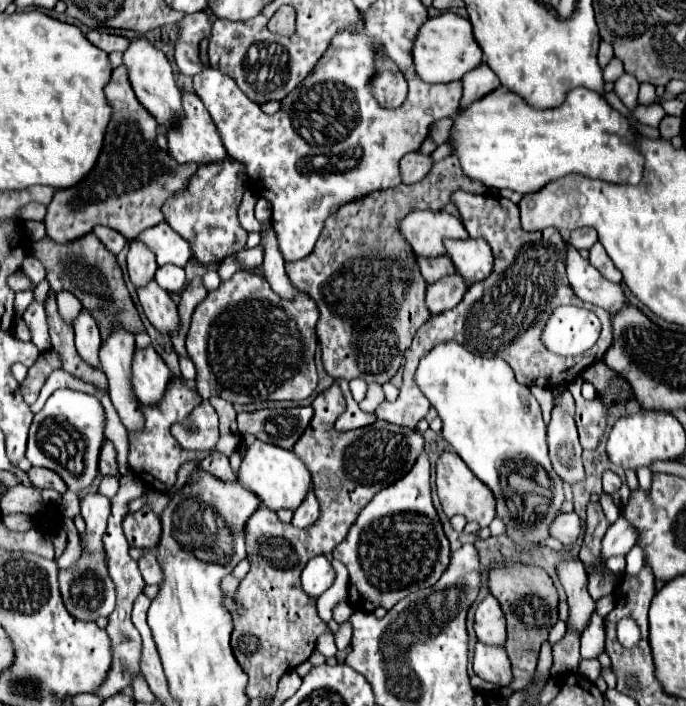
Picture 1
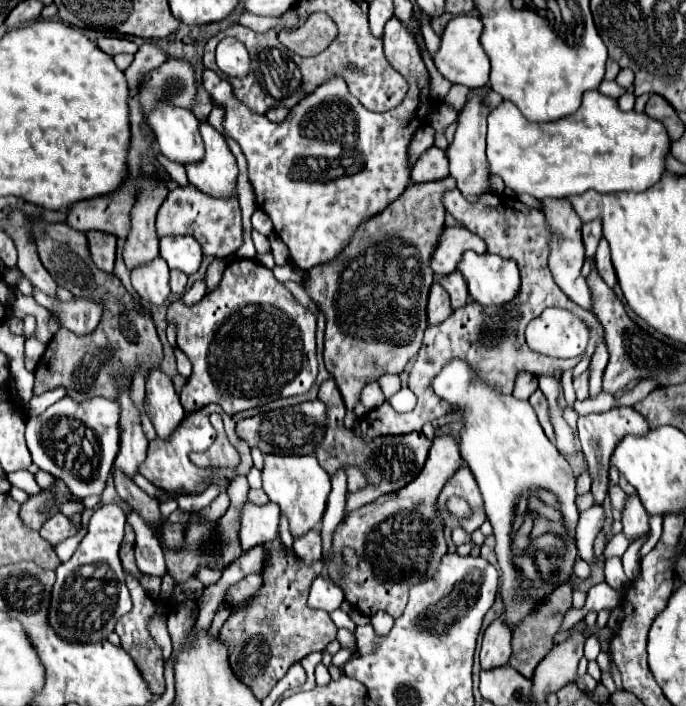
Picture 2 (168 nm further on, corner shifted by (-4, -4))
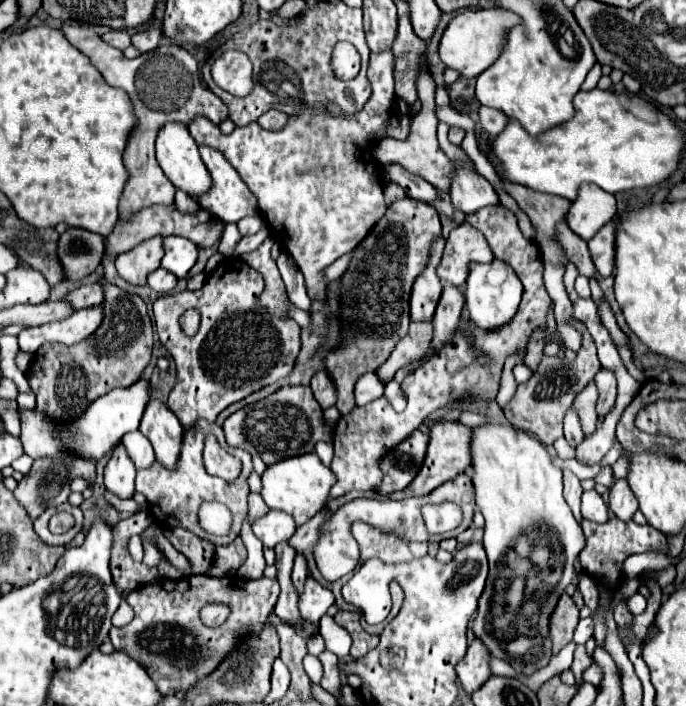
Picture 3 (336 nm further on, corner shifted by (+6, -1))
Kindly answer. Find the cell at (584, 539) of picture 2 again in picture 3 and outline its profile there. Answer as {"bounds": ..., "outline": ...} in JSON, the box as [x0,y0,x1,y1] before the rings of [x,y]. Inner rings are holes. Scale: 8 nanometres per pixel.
{"bounds":[582,490,608,522],"outline":[[[596,490],[582,494],[582,516],[592,522],[606,522],[608,520],[608,508]]]}

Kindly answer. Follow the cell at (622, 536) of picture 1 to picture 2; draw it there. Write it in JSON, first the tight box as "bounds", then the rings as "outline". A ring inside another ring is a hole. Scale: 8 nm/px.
{"bounds":[622,493,650,541],"outline":[[[636,493],[626,495],[626,503],[624,503],[624,509],[622,509],[622,525],[624,525],[624,533],[630,541],[644,535],[650,529],[648,517],[650,515],[646,513],[638,495]]]}

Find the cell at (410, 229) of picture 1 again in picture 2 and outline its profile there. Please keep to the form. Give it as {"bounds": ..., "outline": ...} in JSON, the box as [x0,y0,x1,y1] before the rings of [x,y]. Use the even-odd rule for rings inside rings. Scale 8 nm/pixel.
{"bounds":[432,225,486,275],"outline":[[[462,225],[446,227],[440,237],[440,243],[434,251],[434,257],[432,257],[432,271],[436,275],[448,275],[448,273],[456,271],[456,267],[462,259],[462,253],[468,249],[482,255],[482,253],[486,253],[486,243],[476,233],[468,231]]]}

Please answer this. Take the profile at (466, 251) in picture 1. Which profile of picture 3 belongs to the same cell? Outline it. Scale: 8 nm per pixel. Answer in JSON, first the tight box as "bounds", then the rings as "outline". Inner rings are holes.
{"bounds":[466,260,522,330],"outline":[[[492,260],[490,264],[470,264],[468,268],[468,278],[466,278],[466,310],[470,314],[470,320],[474,320],[480,328],[490,330],[506,324],[510,316],[518,310],[520,296],[522,296],[522,282],[514,274],[514,270],[502,262],[502,260]]]}

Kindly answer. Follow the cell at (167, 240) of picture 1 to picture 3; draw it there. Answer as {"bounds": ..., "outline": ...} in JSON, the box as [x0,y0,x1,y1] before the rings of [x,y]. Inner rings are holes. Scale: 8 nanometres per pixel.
{"bounds":[162,236,198,278],"outline":[[[166,236],[164,238],[164,258],[162,268],[172,272],[178,278],[184,278],[188,270],[196,264],[198,246],[182,236]]]}

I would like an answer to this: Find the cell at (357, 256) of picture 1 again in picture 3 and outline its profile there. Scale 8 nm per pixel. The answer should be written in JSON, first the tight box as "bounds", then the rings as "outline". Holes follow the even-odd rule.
{"bounds":[324,196,442,414],"outline":[[[404,196],[388,206],[386,214],[374,224],[368,236],[352,250],[350,264],[340,278],[342,344],[324,358],[326,372],[338,392],[336,408],[340,414],[356,406],[356,380],[366,372],[374,372],[390,356],[398,340],[408,334],[412,284],[428,266],[430,248],[438,236],[442,236],[442,228],[436,208]],[[350,334],[354,334],[354,338]]]}

